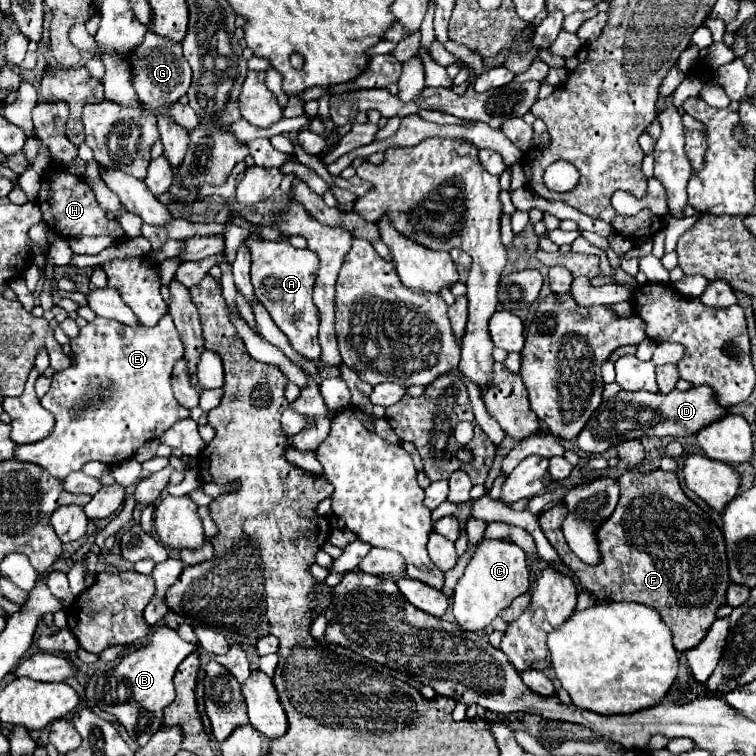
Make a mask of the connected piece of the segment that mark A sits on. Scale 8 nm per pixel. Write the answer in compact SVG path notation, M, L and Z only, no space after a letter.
M248 239L248 249L252 255L252 285L258 301L268 309L274 323L290 339L292 347L306 359L316 361L320 357L320 311L312 301L312 289L316 283L318 255L310 249L296 249L284 241Z

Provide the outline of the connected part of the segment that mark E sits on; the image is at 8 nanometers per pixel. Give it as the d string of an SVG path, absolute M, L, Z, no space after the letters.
M96 317L76 339L70 341L70 345L76 363L54 373L52 387L42 397L42 407L56 419L52 433L38 443L16 445L12 459L40 465L52 477L64 479L68 473L80 471L88 461L100 461L104 465L122 463L126 457L132 457L140 445L158 439L176 421L190 417L190 411L174 399L170 387L172 367L184 353L184 345L172 321L160 321L156 327L128 327L124 323Z

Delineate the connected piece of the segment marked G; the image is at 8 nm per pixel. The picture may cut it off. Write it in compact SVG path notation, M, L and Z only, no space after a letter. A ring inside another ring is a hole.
M148 31L144 43L132 55L132 83L138 93L138 99L152 111L158 109L168 111L170 105L178 103L178 99L188 93L190 79L192 79L192 71L182 55L182 47L178 43L172 43L170 39L164 39Z

